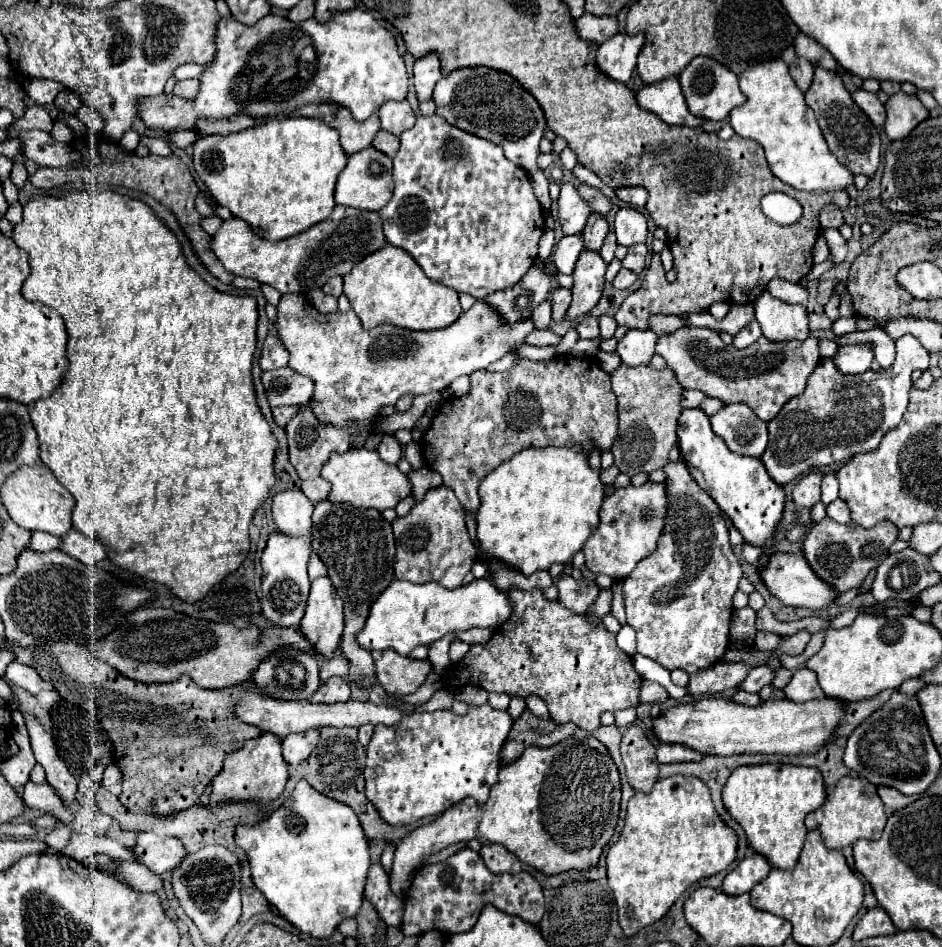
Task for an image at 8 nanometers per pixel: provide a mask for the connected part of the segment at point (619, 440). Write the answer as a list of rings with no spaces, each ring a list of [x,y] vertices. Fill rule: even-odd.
[[[620,364],[620,368],[616,372],[612,372],[612,388],[614,388],[614,394],[618,398],[618,416],[620,416],[618,436],[616,436],[614,446],[612,446],[616,468],[628,476],[634,476],[638,472],[650,474],[658,468],[664,468],[664,464],[668,464],[668,452],[678,440],[676,438],[676,420],[682,412],[682,406],[680,406],[682,388],[680,388],[680,384],[676,384],[672,370],[670,368],[654,370],[650,366],[632,368],[632,366]]]

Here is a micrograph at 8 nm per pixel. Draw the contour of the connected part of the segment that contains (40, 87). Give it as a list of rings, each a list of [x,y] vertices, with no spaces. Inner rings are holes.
[[[30,79],[25,82],[24,88],[34,103],[43,106],[52,104],[57,93],[65,87],[53,80]]]

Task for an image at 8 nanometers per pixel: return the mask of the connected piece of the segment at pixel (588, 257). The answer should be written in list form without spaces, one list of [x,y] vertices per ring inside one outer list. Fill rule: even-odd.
[[[582,250],[576,268],[574,268],[574,286],[572,286],[572,304],[566,312],[566,318],[576,322],[584,318],[600,300],[604,290],[606,262],[598,252]]]

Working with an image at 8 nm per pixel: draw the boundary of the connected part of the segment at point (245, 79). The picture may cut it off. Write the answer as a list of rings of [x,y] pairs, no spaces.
[[[354,8],[352,12],[340,12],[340,16],[332,16],[328,24],[320,24],[314,18],[306,20],[304,24],[292,24],[288,18],[272,14],[264,16],[254,26],[244,26],[232,18],[220,20],[216,48],[216,60],[208,64],[200,76],[200,94],[194,102],[166,94],[154,98],[150,96],[140,102],[138,116],[148,128],[162,132],[194,130],[200,116],[228,118],[240,112],[268,120],[276,116],[290,116],[298,106],[312,102],[336,102],[348,106],[356,120],[366,120],[370,114],[378,112],[384,102],[404,100],[408,92],[408,74],[404,60],[398,54],[394,36],[382,28],[372,14],[360,8]]]

